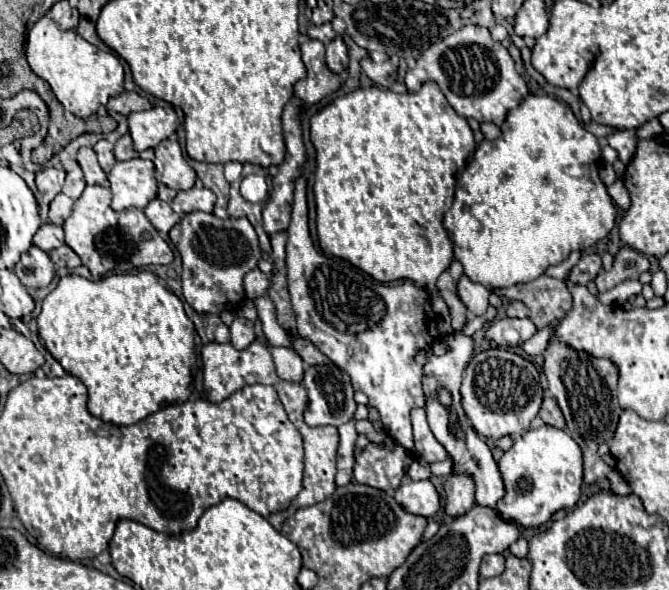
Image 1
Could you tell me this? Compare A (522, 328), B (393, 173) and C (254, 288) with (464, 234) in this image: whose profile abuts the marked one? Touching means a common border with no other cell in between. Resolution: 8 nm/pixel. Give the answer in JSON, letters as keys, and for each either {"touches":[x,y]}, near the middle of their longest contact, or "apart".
{"A":"apart","B":{"touches":[452,203]},"C":"apart"}

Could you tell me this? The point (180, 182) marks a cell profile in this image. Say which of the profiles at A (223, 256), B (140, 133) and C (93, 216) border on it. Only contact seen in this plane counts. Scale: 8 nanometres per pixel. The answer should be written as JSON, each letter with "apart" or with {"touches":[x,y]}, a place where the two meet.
{"A":"apart","B":{"touches":[163,140]},"C":"apart"}

